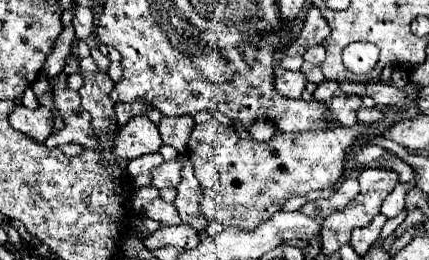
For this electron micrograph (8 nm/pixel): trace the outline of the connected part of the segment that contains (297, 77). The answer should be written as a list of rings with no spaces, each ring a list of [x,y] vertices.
[[[283,71],[275,77],[277,93],[289,99],[299,99],[301,93],[305,91],[305,85],[307,85],[307,79],[301,71]]]

